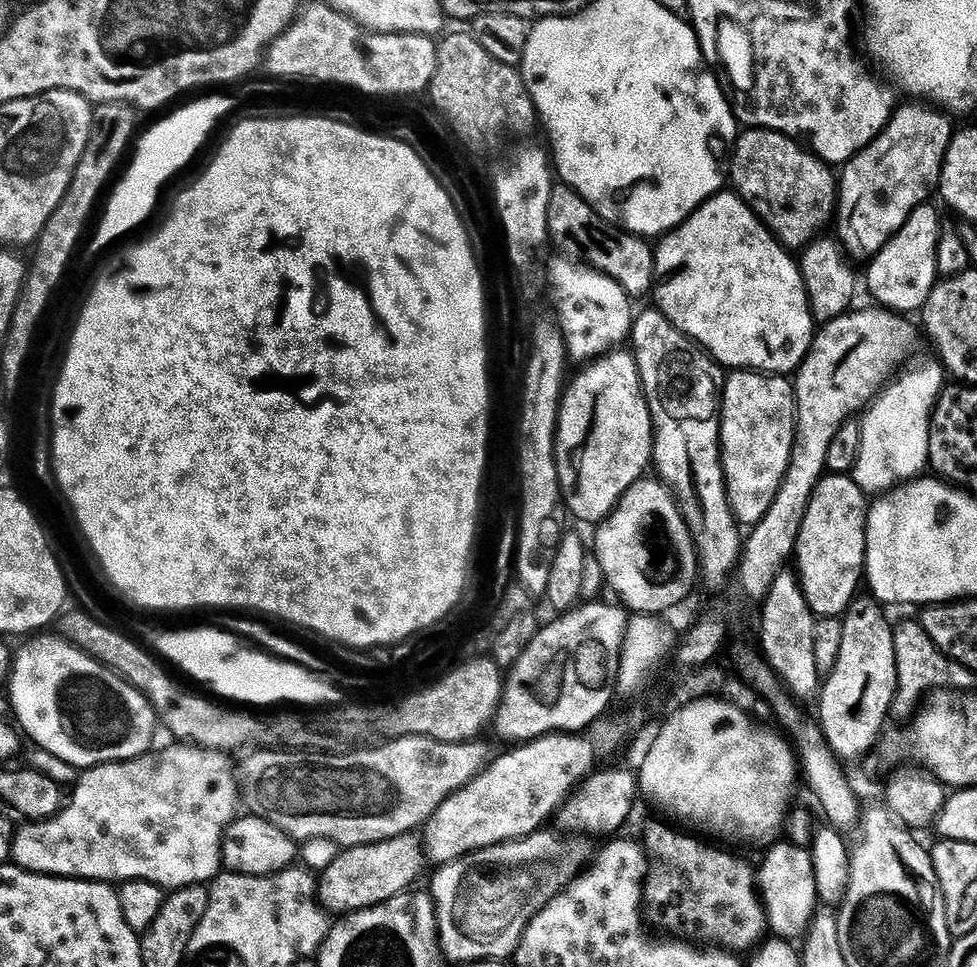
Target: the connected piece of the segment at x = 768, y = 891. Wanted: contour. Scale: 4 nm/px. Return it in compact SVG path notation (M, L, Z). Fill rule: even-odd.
M791 842L780 843L773 843L767 849L768 857L765 858L764 865L758 868L758 892L768 918L768 928L776 931L773 933L777 937L792 942L795 941L795 936L800 938L805 935L813 919L812 907L818 903L815 866L812 853L807 847L800 847Z

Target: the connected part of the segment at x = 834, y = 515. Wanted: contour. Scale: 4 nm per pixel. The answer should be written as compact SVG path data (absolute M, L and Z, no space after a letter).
M830 474L821 479L809 500L809 508L806 510L805 521L802 522L801 534L797 538L794 564L798 569L805 600L816 618L843 617L858 595L856 587L865 579L864 553L866 552L866 526L870 504L869 501L864 500L867 500L866 494L856 485L851 475L830 476Z

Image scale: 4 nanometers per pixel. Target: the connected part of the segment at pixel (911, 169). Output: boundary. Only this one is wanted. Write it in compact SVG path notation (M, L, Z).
M898 114L892 122L904 138L894 143L858 184L848 238L844 241L849 257L854 260L873 259L898 235L913 211L930 200L930 194L939 189L945 154L952 144L954 129L948 120L938 120L930 114L924 117Z

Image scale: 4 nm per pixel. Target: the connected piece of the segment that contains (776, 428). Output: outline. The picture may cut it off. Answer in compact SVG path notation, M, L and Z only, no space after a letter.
M772 378L769 381L768 392L761 396L732 396L722 404L720 465L724 468L724 484L728 487L728 505L741 525L757 525L776 502L791 464L792 447L796 440L797 403L793 381L788 378Z

